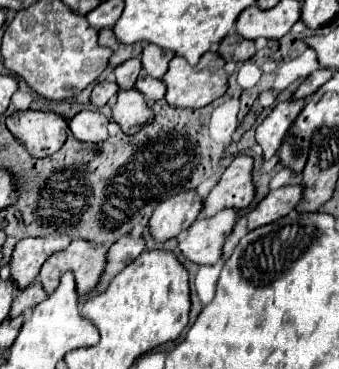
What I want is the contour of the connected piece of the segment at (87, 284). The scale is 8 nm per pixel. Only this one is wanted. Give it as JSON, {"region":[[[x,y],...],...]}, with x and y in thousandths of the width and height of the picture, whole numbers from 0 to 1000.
{"region":[[[218,645],[189,683],[171,683],[130,710],[112,743],[112,764],[136,797],[153,797],[171,775],[177,748],[206,732],[218,737],[230,802],[242,802],[283,780],[313,715],[313,683],[319,678],[307,667],[277,667],[242,645]]]}

